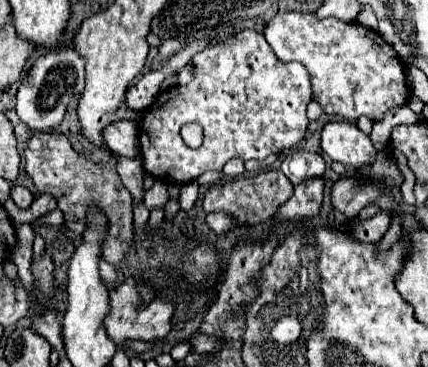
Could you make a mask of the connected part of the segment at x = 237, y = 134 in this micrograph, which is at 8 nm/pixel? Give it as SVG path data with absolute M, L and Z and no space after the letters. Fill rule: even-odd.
M243 29L215 45L203 49L193 57L195 79L189 85L175 85L167 91L161 91L151 107L143 111L143 121L137 127L141 133L141 155L143 167L155 179L167 183L189 183L203 175L205 171L221 171L223 165L239 157L247 159L265 159L271 153L281 153L283 149L291 149L297 141L303 139L309 119L307 119L307 103L311 101L311 79L307 67L303 63L283 63L275 57L265 37L257 31ZM185 123L199 123L203 127L203 145L199 149L191 149L179 135L179 129Z

